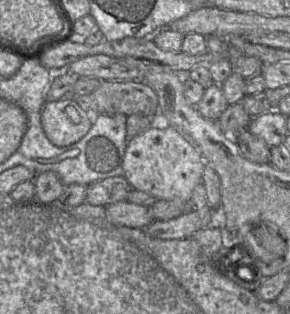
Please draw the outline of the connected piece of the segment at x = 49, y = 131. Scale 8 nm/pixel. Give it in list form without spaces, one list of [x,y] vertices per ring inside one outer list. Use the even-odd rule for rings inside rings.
[[[66,97],[45,103],[41,124],[52,144],[67,147],[80,141],[90,131],[93,117],[72,97]]]

